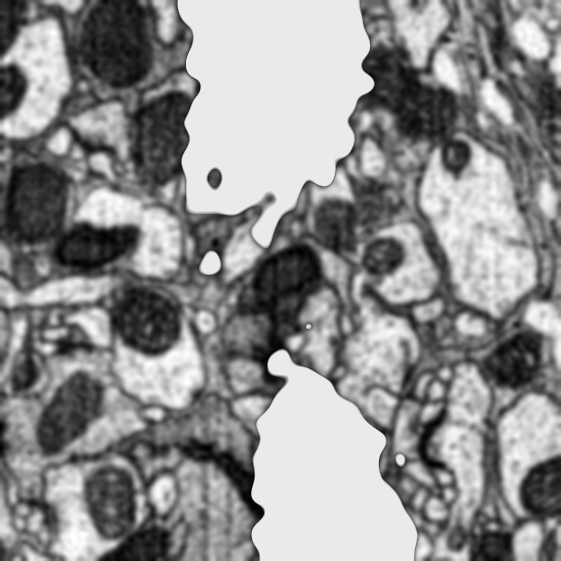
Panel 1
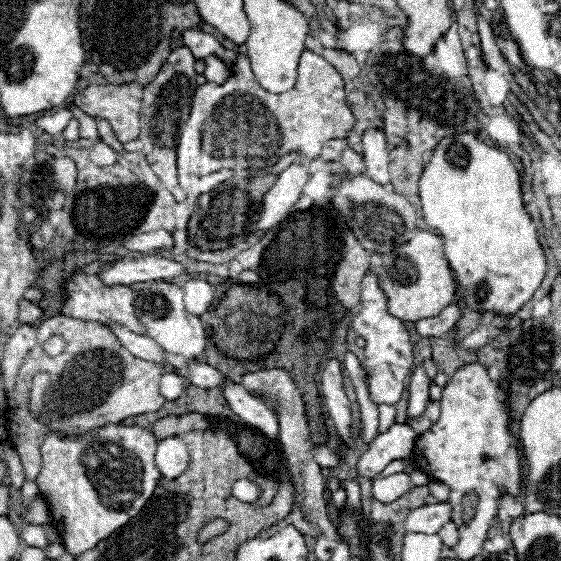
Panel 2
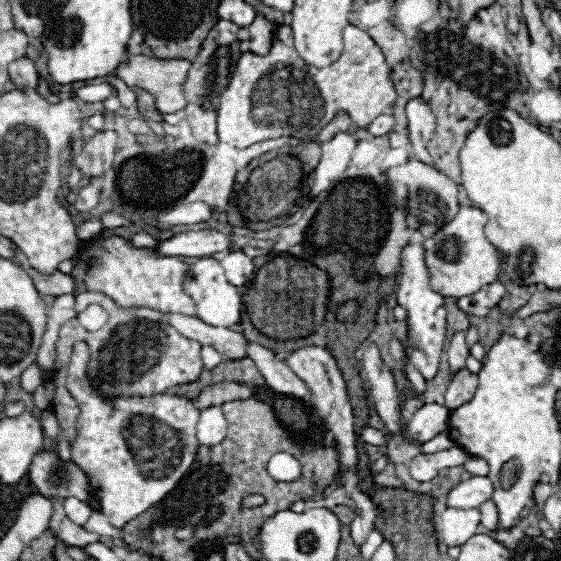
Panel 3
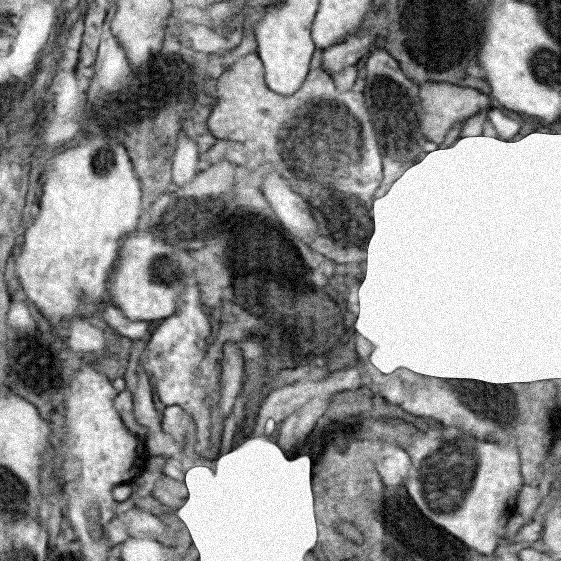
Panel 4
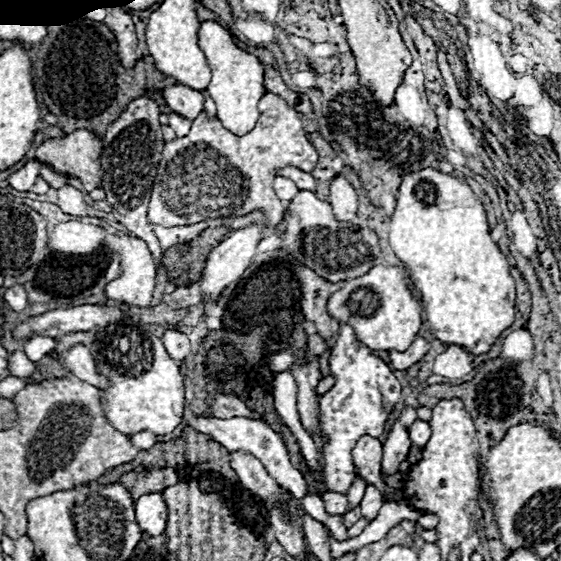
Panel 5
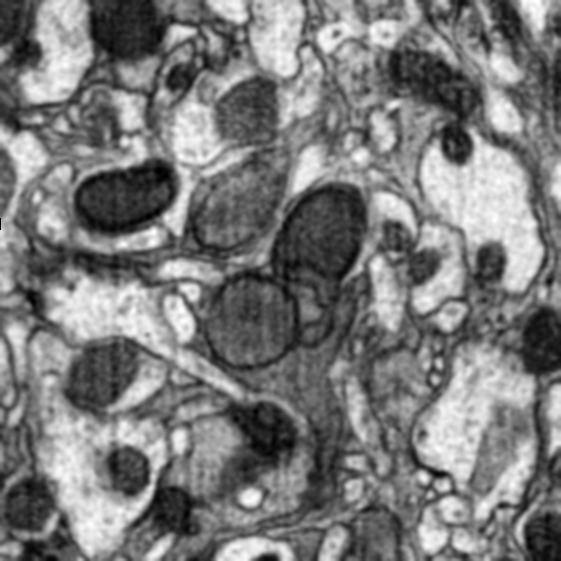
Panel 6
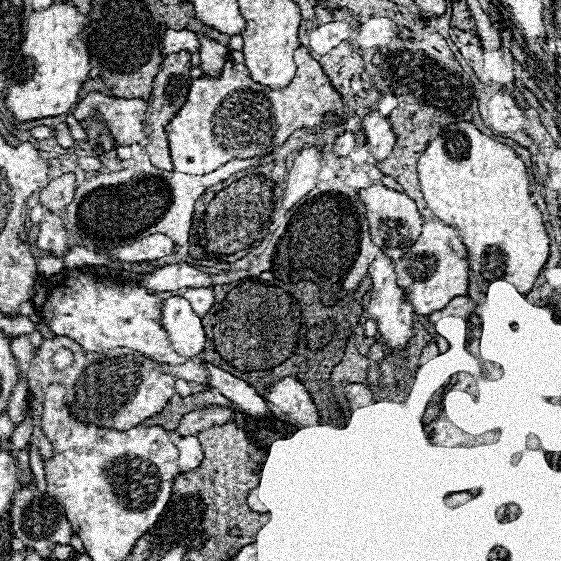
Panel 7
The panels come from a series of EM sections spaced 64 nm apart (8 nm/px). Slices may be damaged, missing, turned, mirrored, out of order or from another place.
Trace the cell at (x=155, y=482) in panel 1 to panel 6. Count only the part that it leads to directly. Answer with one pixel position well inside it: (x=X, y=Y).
(x=182, y=439)

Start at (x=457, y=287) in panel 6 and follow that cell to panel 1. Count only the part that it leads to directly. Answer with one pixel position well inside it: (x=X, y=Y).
(x=395, y=262)

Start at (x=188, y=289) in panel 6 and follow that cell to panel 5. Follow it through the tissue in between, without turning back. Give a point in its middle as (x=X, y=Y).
(x=177, y=344)

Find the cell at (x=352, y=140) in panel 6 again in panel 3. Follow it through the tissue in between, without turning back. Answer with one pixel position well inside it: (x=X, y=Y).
(x=383, y=125)

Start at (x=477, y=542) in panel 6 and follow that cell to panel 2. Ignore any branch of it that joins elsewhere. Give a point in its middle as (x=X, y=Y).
(x=450, y=536)

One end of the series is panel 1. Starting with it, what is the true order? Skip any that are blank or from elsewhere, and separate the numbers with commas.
1, 5, 4, 2, 3, 7, 6

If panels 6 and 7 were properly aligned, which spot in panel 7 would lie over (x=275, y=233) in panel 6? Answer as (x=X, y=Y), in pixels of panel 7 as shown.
(x=278, y=236)

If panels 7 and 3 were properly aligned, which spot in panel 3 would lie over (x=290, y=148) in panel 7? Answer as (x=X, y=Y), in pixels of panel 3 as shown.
(x=333, y=121)

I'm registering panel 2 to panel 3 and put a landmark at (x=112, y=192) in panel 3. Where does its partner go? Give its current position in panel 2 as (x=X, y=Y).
(x=71, y=220)

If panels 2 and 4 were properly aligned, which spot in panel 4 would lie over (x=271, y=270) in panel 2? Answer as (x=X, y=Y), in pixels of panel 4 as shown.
(x=289, y=270)

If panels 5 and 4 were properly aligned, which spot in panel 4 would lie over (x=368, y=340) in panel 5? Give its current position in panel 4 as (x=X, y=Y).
(x=169, y=309)

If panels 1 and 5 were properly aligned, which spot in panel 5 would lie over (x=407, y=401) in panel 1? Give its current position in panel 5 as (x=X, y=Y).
(x=391, y=445)

